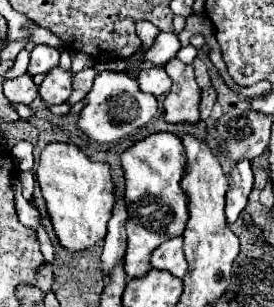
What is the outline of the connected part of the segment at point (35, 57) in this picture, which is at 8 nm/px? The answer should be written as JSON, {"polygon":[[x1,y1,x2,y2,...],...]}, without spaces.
{"polygon":[[36,46,30,52,30,66,28,66,28,74,36,76,36,74,48,74,50,68,56,68,60,60,60,50,50,48,50,46]]}

